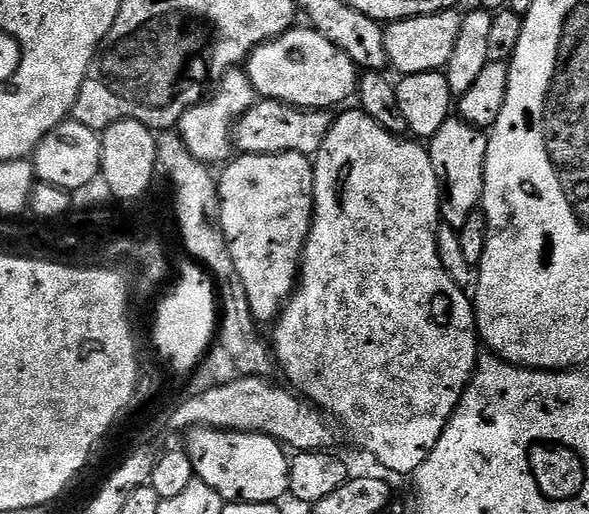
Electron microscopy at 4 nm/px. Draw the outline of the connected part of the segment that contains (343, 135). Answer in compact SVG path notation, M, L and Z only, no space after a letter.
M361 109L346 111L342 116L339 114L335 118L328 137L324 137L324 145L320 145L312 162L314 164L314 223L310 227L310 236L306 239L306 248L302 254L298 285L294 288L294 294L290 296L290 302L282 308L282 314L278 316L272 327L274 330L272 352L281 374L282 371L286 374L285 382L299 396L305 397L327 416L335 420L338 418L342 422L343 429L368 454L378 458L380 466L387 467L398 475L410 477L429 457L432 449L436 449L436 441L440 441L442 430L460 405L462 394L470 384L480 354L480 340L478 329L474 325L474 305L471 296L458 288L452 277L448 277L440 261L438 229L443 218L442 187L438 183L438 174L432 165L429 150L421 142L410 137L393 135Z

